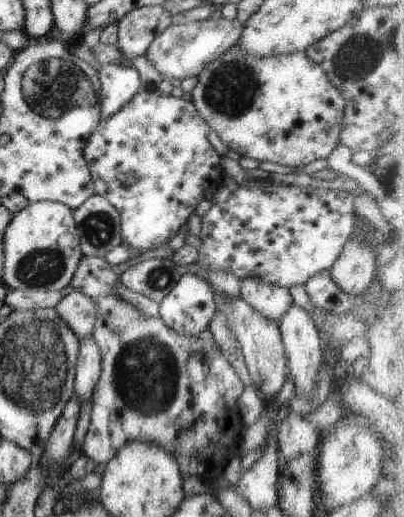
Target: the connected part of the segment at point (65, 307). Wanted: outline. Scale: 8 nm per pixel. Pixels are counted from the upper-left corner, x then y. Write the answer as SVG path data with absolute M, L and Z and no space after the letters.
M72 291L60 297L53 309L79 339L91 335L95 321L95 302L93 300L81 295L78 291Z

